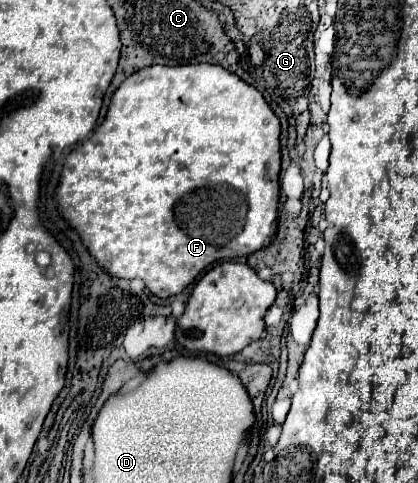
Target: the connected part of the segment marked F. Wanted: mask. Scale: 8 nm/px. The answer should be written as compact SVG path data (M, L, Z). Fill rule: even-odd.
M151 65L129 75L119 89L113 93L105 121L81 141L63 163L59 187L55 189L55 201L59 215L79 233L83 245L97 261L97 265L117 279L143 279L147 289L155 297L173 297L179 295L195 277L205 271L209 265L221 259L235 259L243 255L251 255L263 247L267 247L277 231L277 205L279 205L279 167L281 167L281 151L279 151L279 119L265 103L263 95L241 81L237 75L229 73L219 65L177 65L163 67Z

